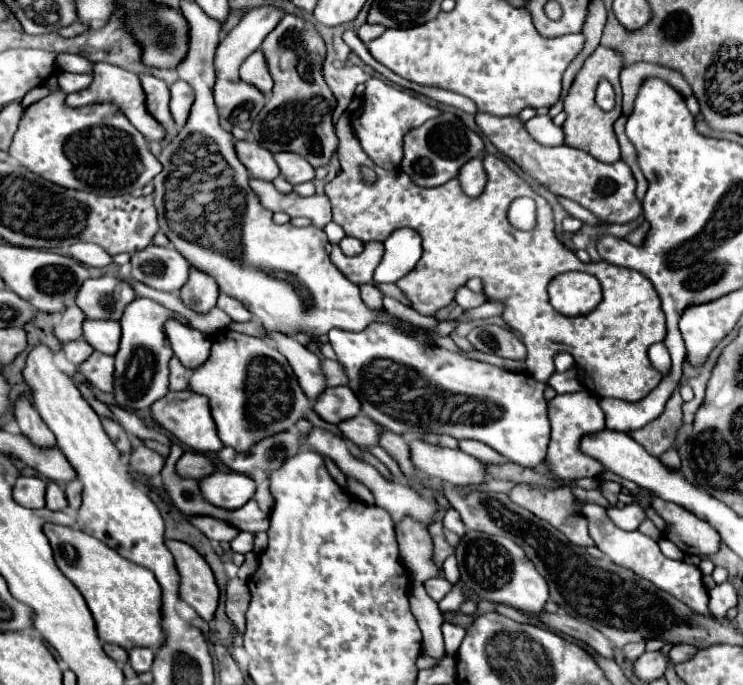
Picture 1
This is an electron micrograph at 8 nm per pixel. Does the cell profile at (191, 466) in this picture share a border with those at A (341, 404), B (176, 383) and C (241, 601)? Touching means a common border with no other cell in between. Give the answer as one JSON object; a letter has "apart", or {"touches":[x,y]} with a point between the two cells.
{"A":"apart","B":"apart","C":"apart"}

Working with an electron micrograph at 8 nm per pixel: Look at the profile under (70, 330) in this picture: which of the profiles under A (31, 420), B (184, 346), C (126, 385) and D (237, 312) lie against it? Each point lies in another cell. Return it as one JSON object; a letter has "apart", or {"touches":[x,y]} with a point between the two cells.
{"A":"apart","B":"apart","C":"apart","D":"apart"}

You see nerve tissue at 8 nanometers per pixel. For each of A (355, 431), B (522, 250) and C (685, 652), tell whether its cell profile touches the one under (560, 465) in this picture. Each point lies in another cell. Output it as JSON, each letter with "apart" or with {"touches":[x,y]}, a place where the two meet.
{"A":"apart","B":{"touches":[591,393]},"C":"apart"}

